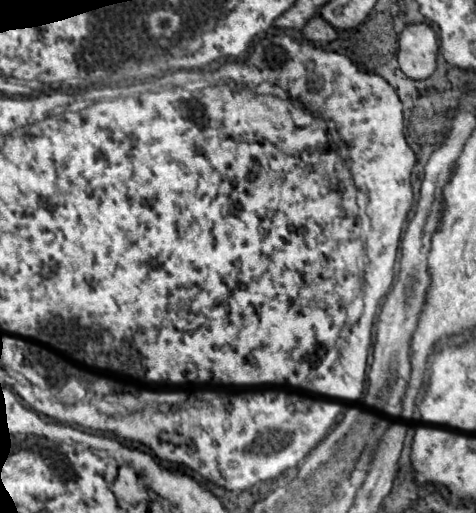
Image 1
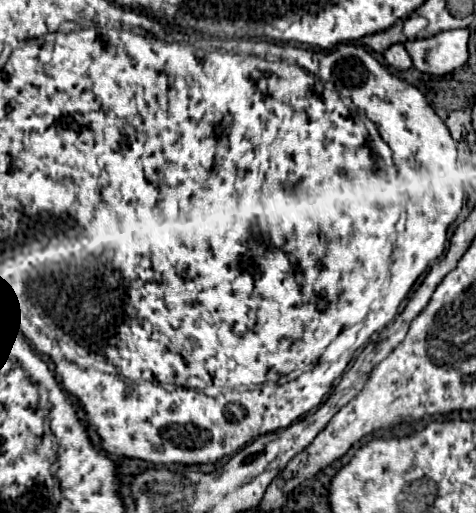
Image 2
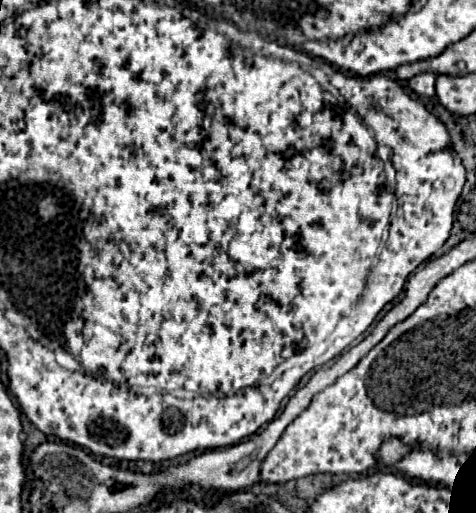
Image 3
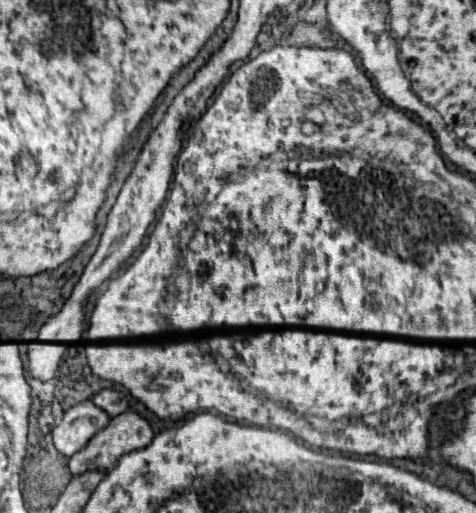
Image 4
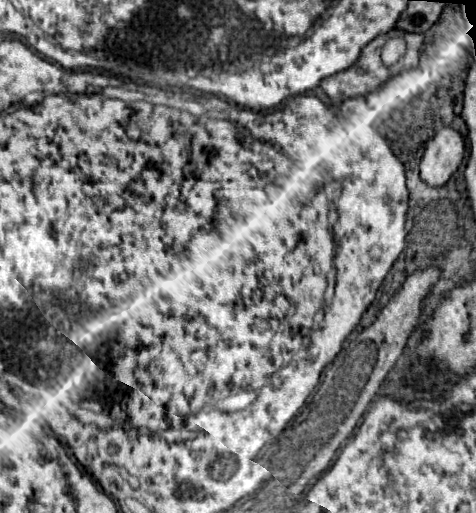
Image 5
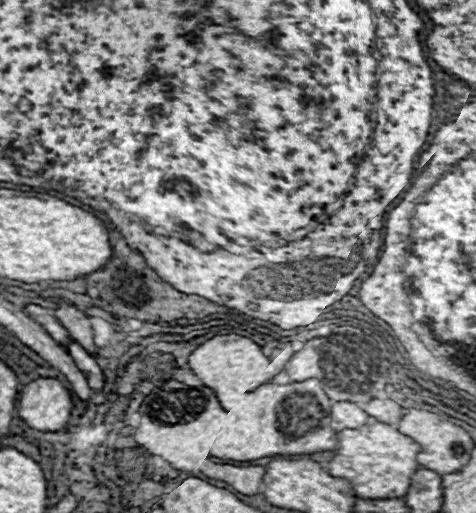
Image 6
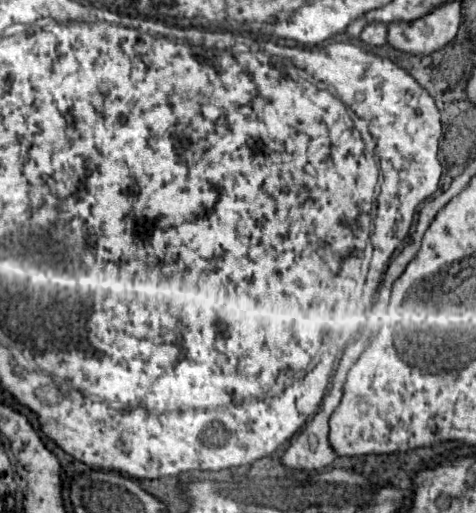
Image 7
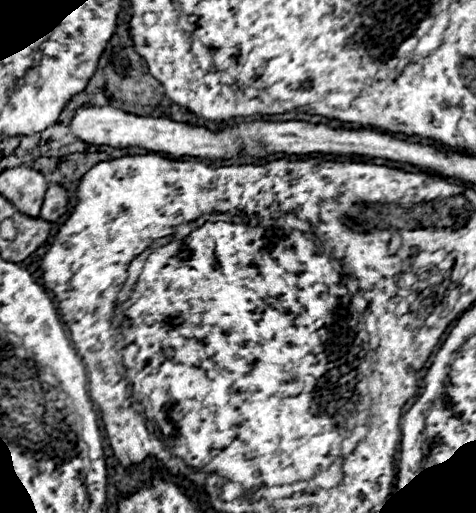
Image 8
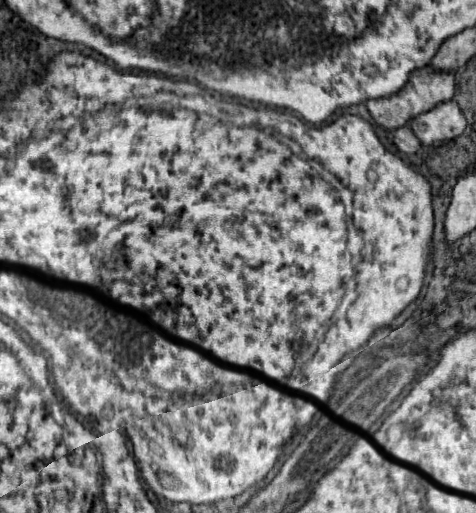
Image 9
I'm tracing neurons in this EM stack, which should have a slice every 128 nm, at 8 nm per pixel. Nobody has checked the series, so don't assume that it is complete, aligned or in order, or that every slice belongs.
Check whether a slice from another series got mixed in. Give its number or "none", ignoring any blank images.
6

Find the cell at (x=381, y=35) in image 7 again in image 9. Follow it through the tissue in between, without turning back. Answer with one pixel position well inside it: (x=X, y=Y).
(x=407, y=142)

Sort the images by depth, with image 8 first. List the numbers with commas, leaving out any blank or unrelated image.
8, 4, 9, 5, 1, 2, 3, 7

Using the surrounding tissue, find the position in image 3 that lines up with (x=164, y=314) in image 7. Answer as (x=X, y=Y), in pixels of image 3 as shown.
(x=147, y=295)

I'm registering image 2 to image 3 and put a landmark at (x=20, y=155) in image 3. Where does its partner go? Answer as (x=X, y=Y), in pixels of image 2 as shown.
(x=25, y=189)

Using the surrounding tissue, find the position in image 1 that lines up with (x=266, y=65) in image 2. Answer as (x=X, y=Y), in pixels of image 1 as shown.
(x=193, y=84)

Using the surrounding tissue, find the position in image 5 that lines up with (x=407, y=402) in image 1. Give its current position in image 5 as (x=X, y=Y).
(x=328, y=458)

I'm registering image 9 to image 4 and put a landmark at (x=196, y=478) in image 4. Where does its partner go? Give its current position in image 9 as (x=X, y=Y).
(x=323, y=58)

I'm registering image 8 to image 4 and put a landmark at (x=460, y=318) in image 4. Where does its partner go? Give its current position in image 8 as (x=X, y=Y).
(x=277, y=468)

